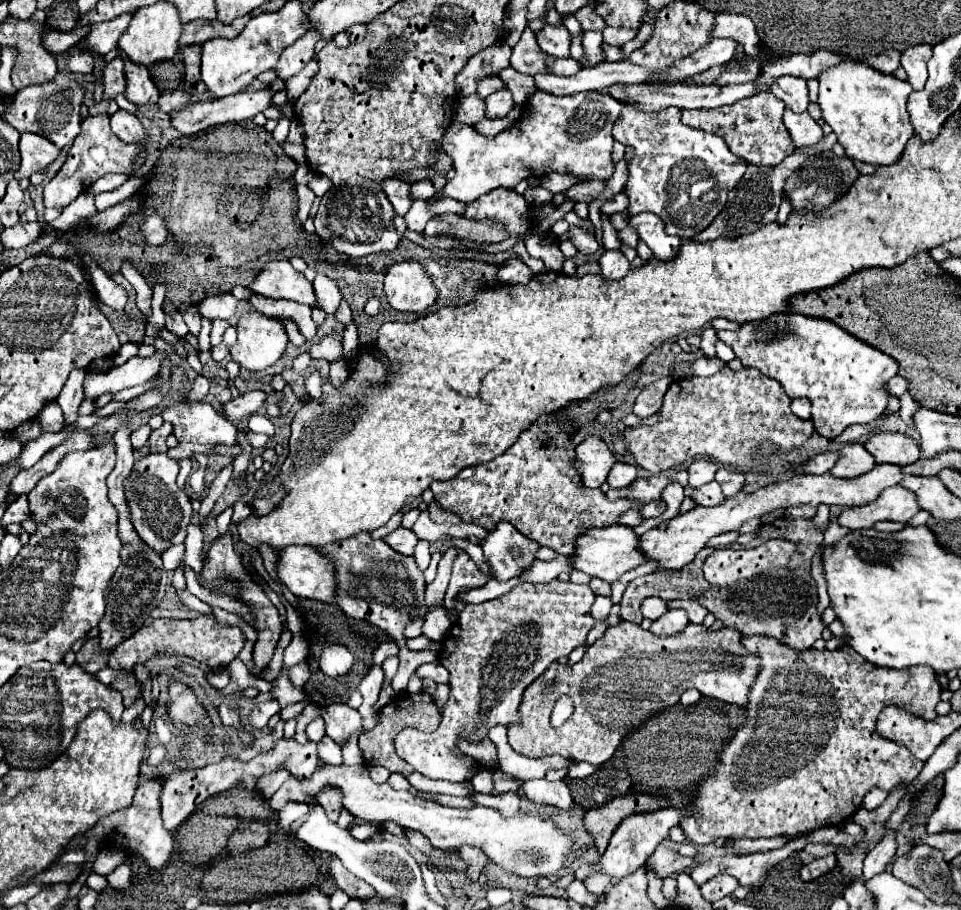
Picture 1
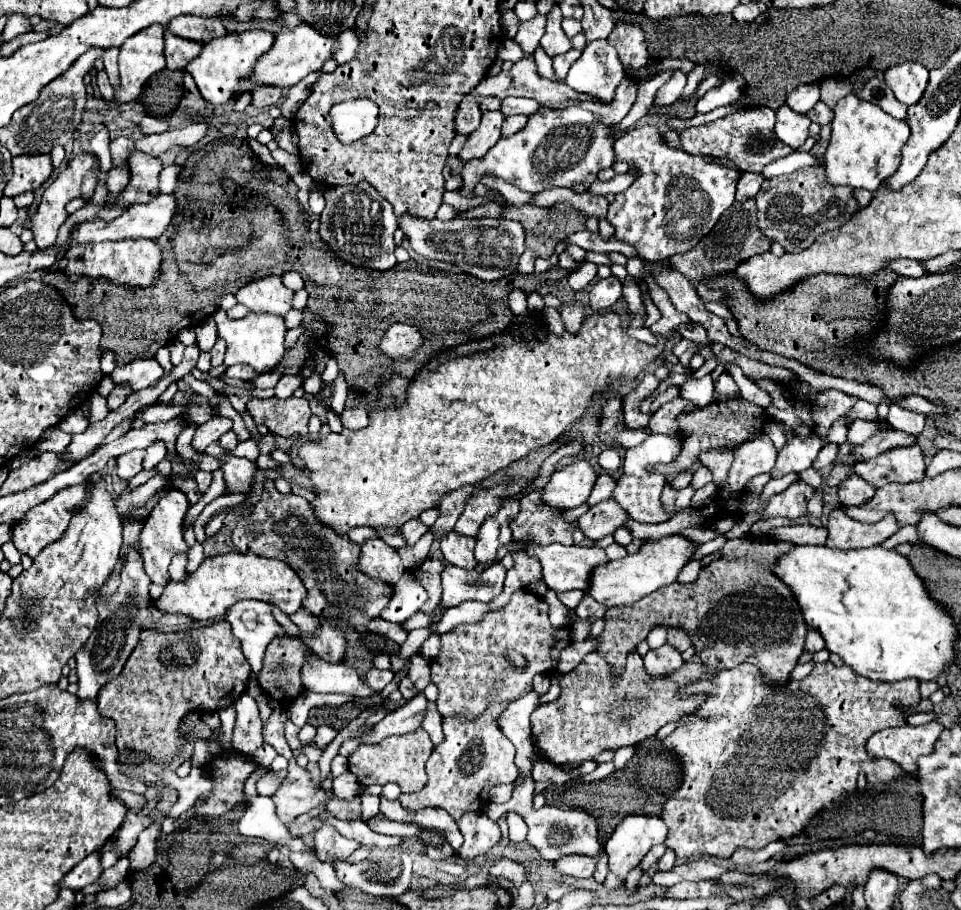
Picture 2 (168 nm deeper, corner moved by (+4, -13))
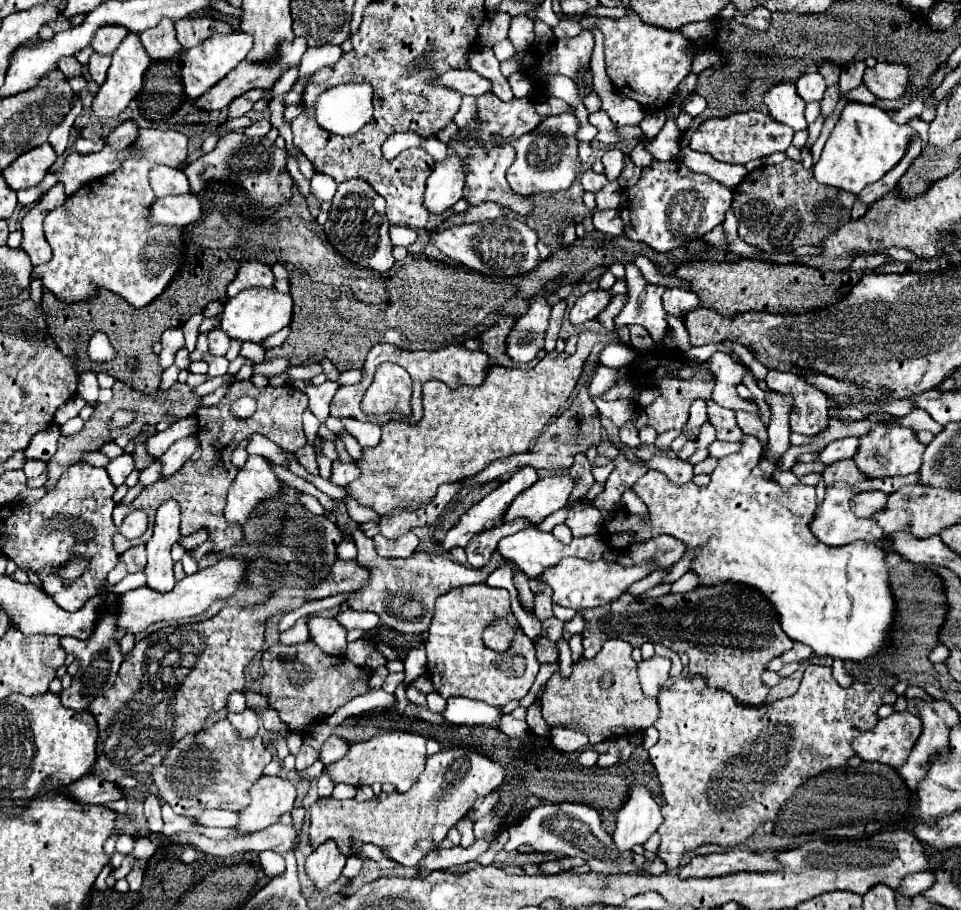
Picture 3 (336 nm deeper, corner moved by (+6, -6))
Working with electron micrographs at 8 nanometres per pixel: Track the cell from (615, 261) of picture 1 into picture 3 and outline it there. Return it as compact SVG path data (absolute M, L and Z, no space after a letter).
M591 289L587 291L585 295L581 295L577 301L575 301L575 307L571 309L571 323L575 325L581 325L585 323L587 319L593 319L599 315L599 311L603 311L611 301L611 289Z

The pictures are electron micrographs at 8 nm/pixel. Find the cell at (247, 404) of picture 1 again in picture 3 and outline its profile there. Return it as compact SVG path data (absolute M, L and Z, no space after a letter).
M189 435L189 437L183 437L179 441L175 441L165 455L161 455L161 463L163 463L163 471L161 471L161 477L167 477L167 475L173 475L175 471L181 469L181 465L193 455L193 451L199 447L199 435Z

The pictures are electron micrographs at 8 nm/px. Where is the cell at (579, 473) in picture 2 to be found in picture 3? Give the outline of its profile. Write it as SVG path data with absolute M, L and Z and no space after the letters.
M567 471L543 477L535 485L531 485L525 493L521 493L513 501L513 505L509 505L505 521L527 517L533 525L537 525L553 511L565 507L571 491L573 491L573 477Z

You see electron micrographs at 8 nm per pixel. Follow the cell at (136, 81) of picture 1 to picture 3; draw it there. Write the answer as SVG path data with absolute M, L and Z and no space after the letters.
M113 25L109 29L101 29L101 33L97 33L97 37L93 39L93 49L101 55L113 55L127 33L129 31L121 29L119 25Z

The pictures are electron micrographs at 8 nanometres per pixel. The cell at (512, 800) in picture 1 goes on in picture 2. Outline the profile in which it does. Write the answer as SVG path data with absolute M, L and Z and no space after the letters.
M467 812L459 820L459 830L465 836L463 846L455 852L461 860L483 856L501 838L499 826L485 812Z

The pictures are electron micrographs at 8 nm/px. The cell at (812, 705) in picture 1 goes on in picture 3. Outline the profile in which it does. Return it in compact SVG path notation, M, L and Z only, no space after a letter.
M843 661L845 665L845 671L853 677L853 685L851 687L841 687L837 683L837 679L833 677L831 673L831 667L821 667L821 665L807 665L805 669L805 675L801 679L801 685L799 685L799 691L793 695L793 697L785 697L785 699L777 699L769 705L745 705L741 701L737 701L731 693L727 693L725 689L715 689L707 683L705 677L697 675L697 677L691 677L691 675L685 675L685 677L677 677L673 681L671 687L665 687L661 689L661 693L657 695L657 701L659 701L659 707L661 707L661 719L657 721L657 731L659 731L659 741L649 749L649 757L651 757L651 763L655 767L655 773L659 777L659 783L661 783L661 791L663 791L663 797L667 801L665 807L661 807L661 813L663 813L663 825L659 827L659 835L661 835L661 845L659 845L659 851L657 855L667 863L669 869L675 869L679 865L679 855L683 855L685 851L693 851L695 847L699 845L705 845L705 843L715 843L715 845L721 845L721 847L737 847L741 843L745 843L755 831L757 827L761 827L765 821L775 821L777 819L777 813L781 809L781 805L785 805L785 801L789 797L793 797L793 793L813 775L817 773L823 773L827 769L839 769L839 767L845 767L849 763L851 757L855 757L855 751L851 747L853 739L859 737L861 733L865 733L867 729L873 729L873 725L877 725L879 717L877 717L877 709L883 705L883 697L893 691L893 687L899 683L899 679L895 675L889 675L885 673L883 669L879 667L867 667L865 673L867 673L867 681L859 681L853 671L859 667L855 661Z

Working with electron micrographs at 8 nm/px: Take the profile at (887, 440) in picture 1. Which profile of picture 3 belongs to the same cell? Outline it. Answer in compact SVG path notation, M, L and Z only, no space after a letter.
M895 423L889 425L877 425L873 427L867 435L859 437L861 441L861 449L857 453L857 457L853 459L857 469L861 473L865 473L867 477L899 477L899 475L909 475L915 473L917 469L921 469L923 465L923 451L925 445L917 441L915 433L911 429L899 427Z

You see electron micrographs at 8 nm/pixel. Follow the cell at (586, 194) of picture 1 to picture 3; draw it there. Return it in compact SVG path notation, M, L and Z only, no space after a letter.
M479 203L477 207L475 205L469 205L469 209L465 213L451 213L447 215L447 223L449 225L457 225L457 223L473 223L473 221L483 221L483 219L495 219L495 217L501 217L505 215L505 207L503 205L495 205L495 203Z

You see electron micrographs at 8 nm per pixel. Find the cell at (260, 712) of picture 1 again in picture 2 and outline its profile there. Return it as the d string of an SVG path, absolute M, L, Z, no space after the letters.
M247 692L235 702L237 710L237 720L233 728L233 740L231 746L243 754L253 754L261 744L261 718L259 718L259 708L255 698L251 698Z

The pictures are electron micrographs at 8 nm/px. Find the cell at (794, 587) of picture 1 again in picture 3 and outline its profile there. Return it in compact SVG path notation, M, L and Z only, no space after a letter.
M733 581L699 585L687 593L669 593L669 595L661 595L657 599L645 599L645 601L625 593L625 597L619 597L609 605L603 605L597 609L585 609L581 611L581 615L585 617L585 623L587 623L587 627L583 629L585 659L595 657L607 639L623 639L631 643L631 647L641 647L645 641L663 643L677 653L689 655L689 661L691 661L689 675L695 675L695 673L705 675L709 685L733 693L741 703L747 703L747 705L761 705L765 701L769 687L761 681L761 673L767 669L767 663L771 659L783 655L793 645L793 641L781 629L777 611L767 601L767 597L763 597L763 593L759 593L749 585L743 585L743 583L737 585Z

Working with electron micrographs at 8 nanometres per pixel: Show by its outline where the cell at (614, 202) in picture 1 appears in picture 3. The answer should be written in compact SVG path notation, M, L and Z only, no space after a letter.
M589 169L589 171L583 173L581 183L583 183L585 191L589 191L589 193L599 193L599 191L607 185L607 177L605 177L605 175L597 175L597 173L593 173L593 171Z

